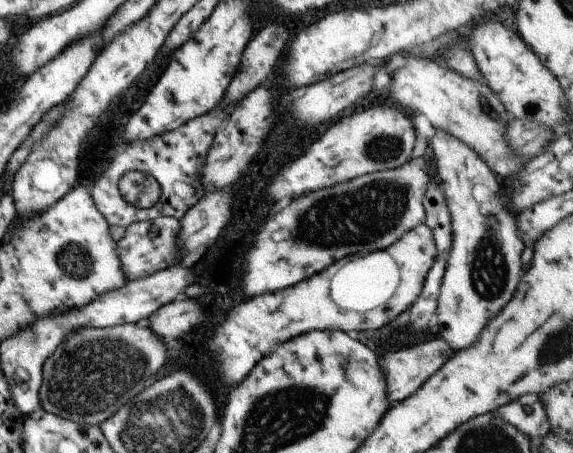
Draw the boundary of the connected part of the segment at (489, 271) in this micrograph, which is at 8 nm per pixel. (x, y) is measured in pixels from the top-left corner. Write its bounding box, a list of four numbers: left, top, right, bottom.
[431,129,525,351]

